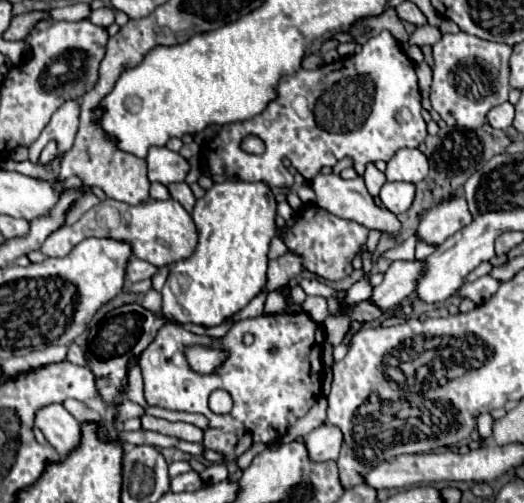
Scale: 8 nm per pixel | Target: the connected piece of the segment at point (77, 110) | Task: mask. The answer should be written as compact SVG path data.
M77 98L63 102L63 106L59 106L59 110L53 114L51 122L41 132L41 136L29 146L31 162L37 162L39 152L45 148L45 144L49 140L57 140L59 152L65 154L73 146L73 140L75 140L75 134L79 128L79 116L81 116L81 104Z

